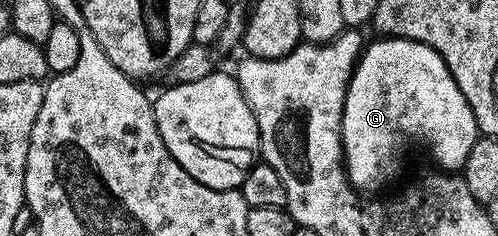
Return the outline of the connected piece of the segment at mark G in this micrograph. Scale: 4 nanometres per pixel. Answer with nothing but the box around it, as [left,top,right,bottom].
[342,37,480,195]

